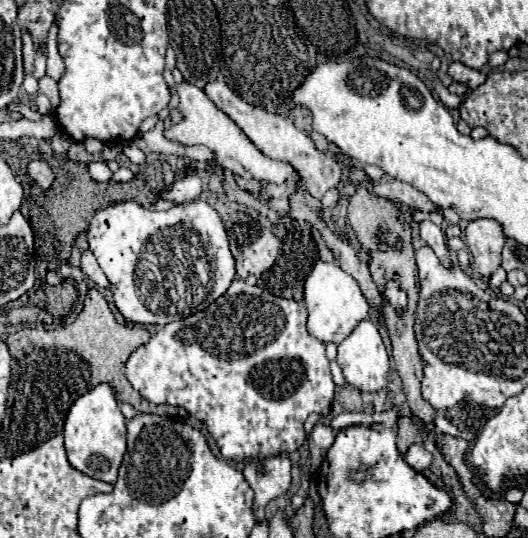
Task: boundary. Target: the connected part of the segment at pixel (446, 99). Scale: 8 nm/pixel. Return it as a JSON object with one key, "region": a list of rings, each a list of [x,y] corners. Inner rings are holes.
{"region":[[[436,83],[436,93],[438,93],[438,97],[440,97],[440,101],[446,105],[446,107],[450,107],[450,109],[456,109],[456,107],[460,107],[460,103],[462,103],[462,97],[458,97],[458,95],[452,95],[442,83]]]}

